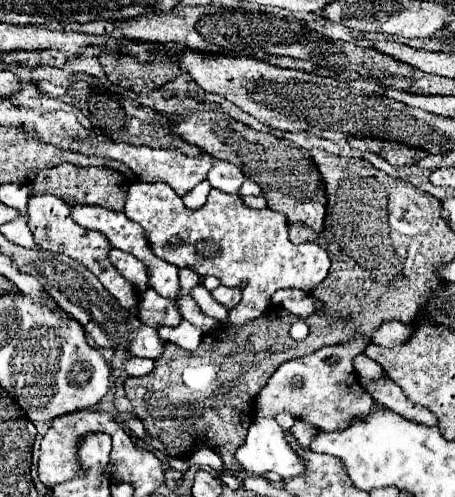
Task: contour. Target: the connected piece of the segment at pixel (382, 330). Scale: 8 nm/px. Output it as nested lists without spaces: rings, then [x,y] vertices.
[[[385,321],[373,335],[371,335],[371,341],[375,345],[381,345],[381,347],[395,347],[395,345],[401,345],[401,343],[407,343],[407,339],[411,339],[413,335],[413,327],[411,325],[405,325],[401,321]]]

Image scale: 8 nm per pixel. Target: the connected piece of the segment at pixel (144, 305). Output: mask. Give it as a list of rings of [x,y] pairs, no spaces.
[[[145,289],[139,299],[139,319],[143,319],[149,327],[177,327],[181,323],[179,309],[175,307],[175,301],[159,297],[153,289]]]

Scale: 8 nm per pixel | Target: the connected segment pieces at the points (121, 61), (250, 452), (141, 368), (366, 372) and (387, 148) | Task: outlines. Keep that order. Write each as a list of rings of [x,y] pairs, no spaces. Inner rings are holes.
[[[99,53],[99,63],[103,67],[103,73],[113,85],[131,89],[135,93],[151,93],[165,85],[167,81],[173,81],[173,77],[179,77],[181,69],[175,61],[165,63],[137,63],[133,57],[121,55],[121,53]]]
[[[269,417],[255,419],[253,431],[249,431],[247,441],[235,451],[235,459],[243,465],[245,471],[251,471],[255,475],[263,475],[265,471],[273,471],[273,473],[281,475],[283,479],[291,479],[291,477],[297,477],[299,473],[305,471],[305,461],[285,441],[285,433],[279,427],[279,423]]]
[[[131,355],[131,361],[125,361],[125,371],[127,371],[129,377],[133,377],[133,375],[145,375],[153,367],[155,367],[155,361],[151,361],[151,359],[139,359],[135,355]]]
[[[363,353],[354,357],[353,366],[355,371],[357,371],[359,375],[363,375],[363,377],[369,377],[369,379],[385,377],[383,369],[381,369],[373,359],[369,359],[369,357],[367,357],[367,355],[363,355]]]
[[[349,137],[347,143],[353,149],[359,151],[371,151],[383,157],[391,165],[413,165],[419,163],[423,157],[427,157],[427,151],[423,149],[411,149],[407,145],[399,145],[395,141],[381,141],[381,139],[355,139]]]

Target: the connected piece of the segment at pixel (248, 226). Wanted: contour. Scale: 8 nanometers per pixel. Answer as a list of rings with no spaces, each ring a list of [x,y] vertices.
[[[133,181],[128,189],[124,212],[127,217],[133,218],[133,221],[141,223],[141,227],[145,229],[145,239],[147,239],[151,251],[159,259],[165,259],[177,267],[189,267],[189,269],[197,271],[201,277],[215,275],[223,285],[241,289],[243,299],[235,309],[229,311],[227,321],[221,323],[225,327],[241,327],[247,321],[253,321],[259,315],[263,315],[277,289],[299,287],[301,291],[307,291],[307,293],[313,291],[327,277],[327,271],[331,265],[329,255],[325,253],[325,249],[321,245],[315,245],[311,241],[293,245],[287,239],[287,219],[281,213],[271,211],[271,209],[263,209],[263,211],[247,209],[237,195],[229,195],[219,189],[211,189],[205,207],[191,211],[191,209],[185,209],[181,197],[169,185]]]

